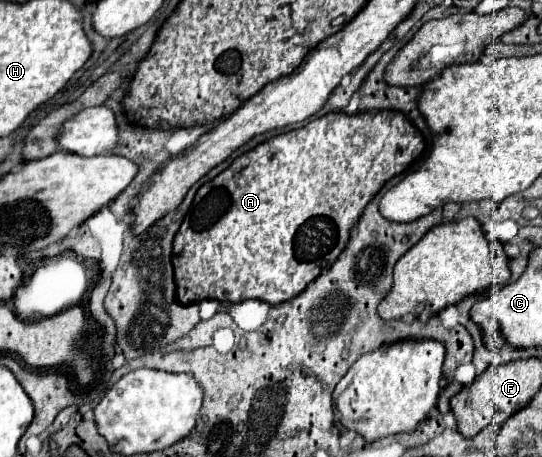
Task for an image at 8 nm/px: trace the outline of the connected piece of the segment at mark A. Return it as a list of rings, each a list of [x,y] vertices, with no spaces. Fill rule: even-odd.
[[[334,111],[240,155],[226,171],[198,189],[174,237],[172,265],[178,301],[198,303],[214,299],[220,303],[240,303],[258,299],[278,305],[300,295],[344,251],[350,229],[366,203],[388,179],[406,171],[424,153],[424,147],[420,131],[400,111],[354,115]]]

